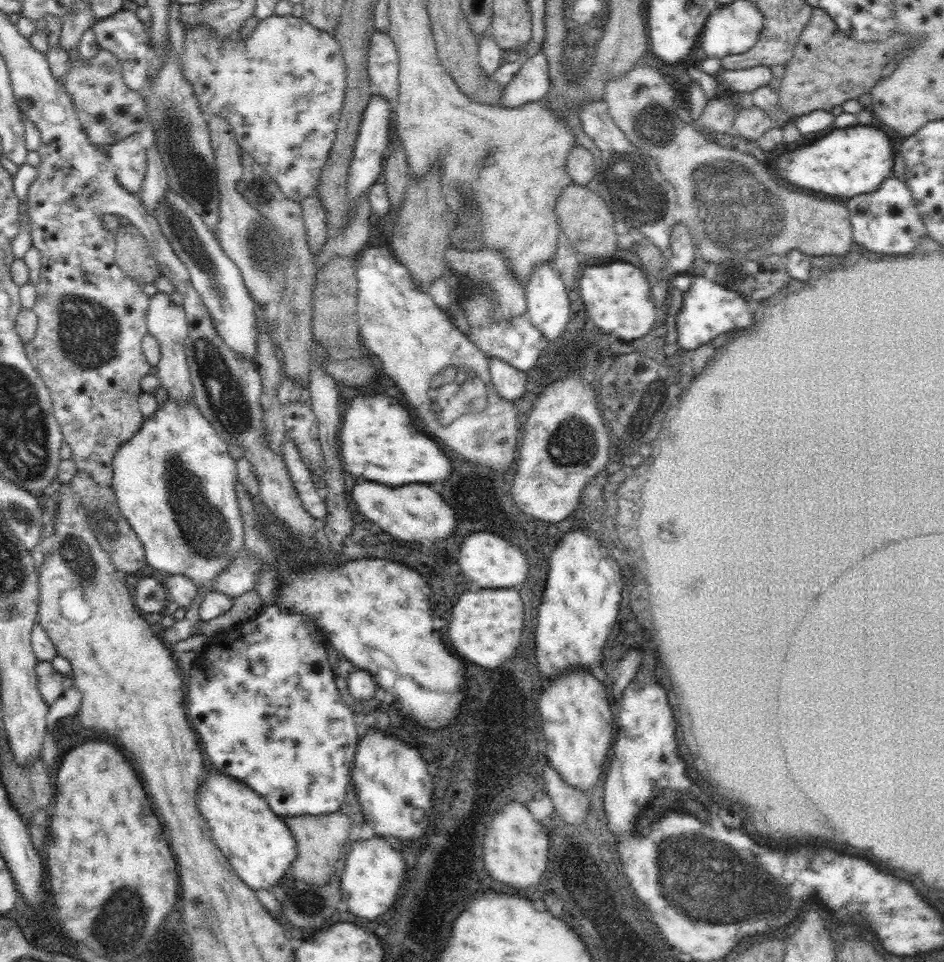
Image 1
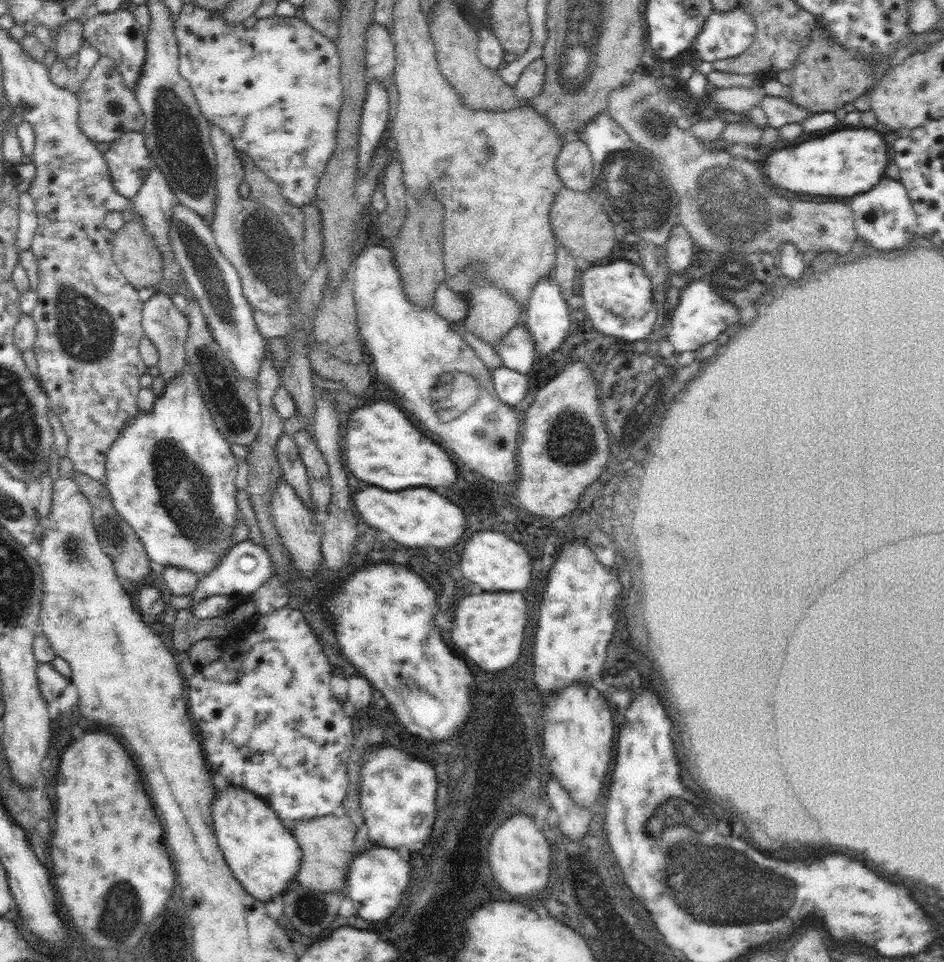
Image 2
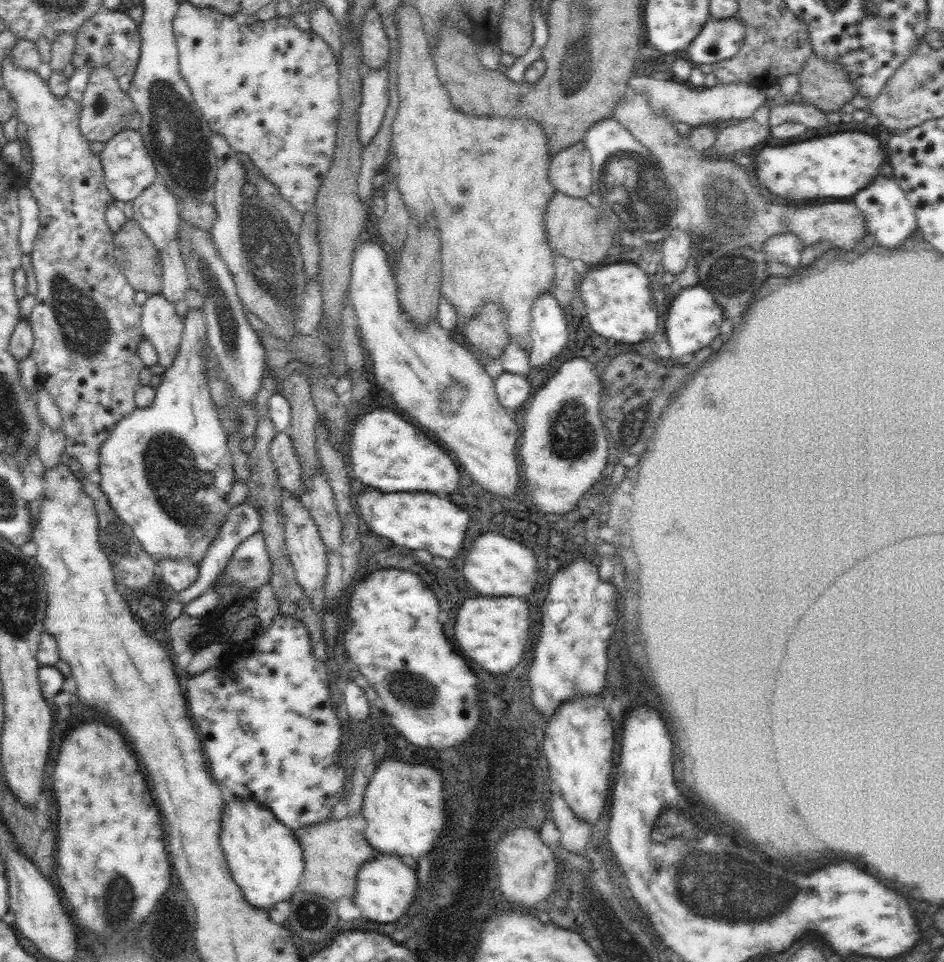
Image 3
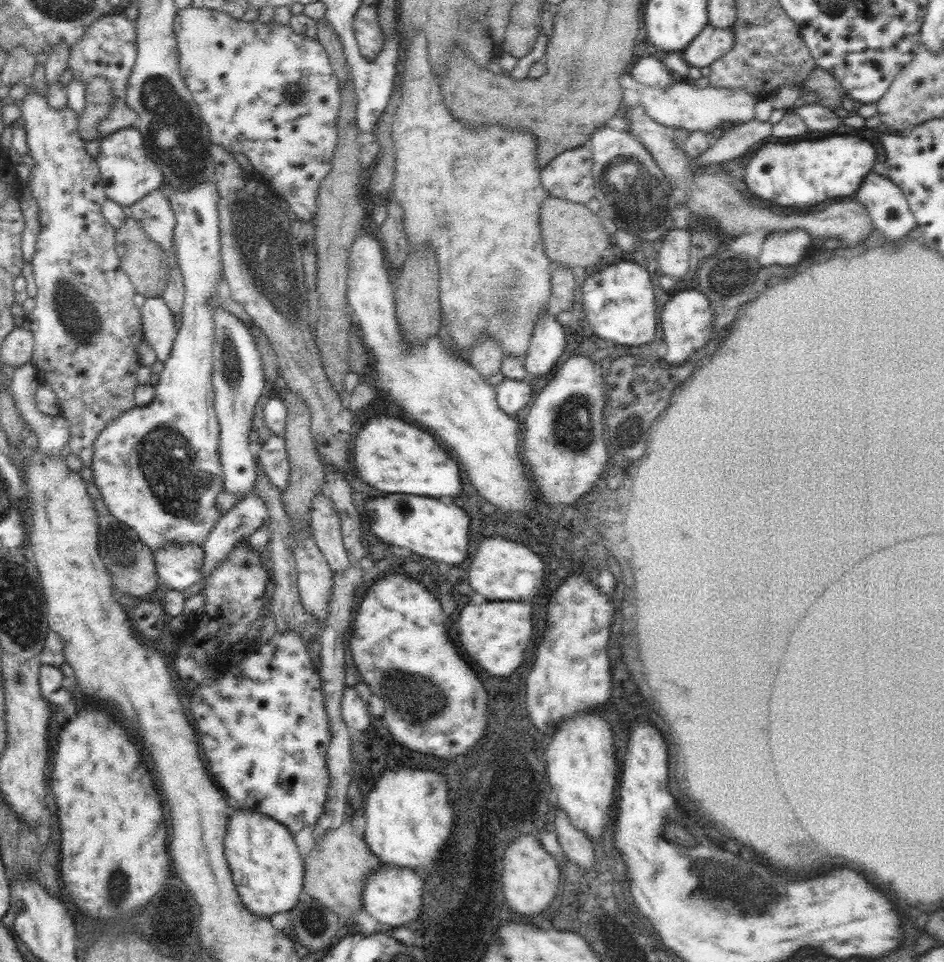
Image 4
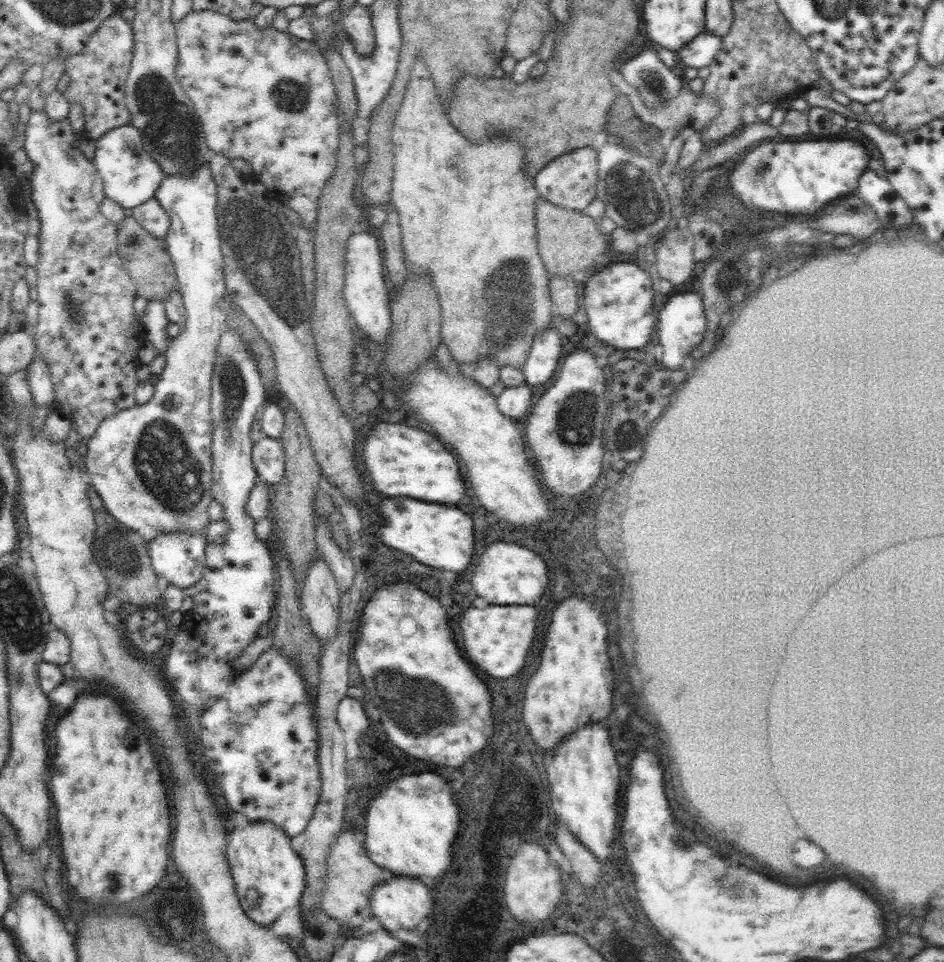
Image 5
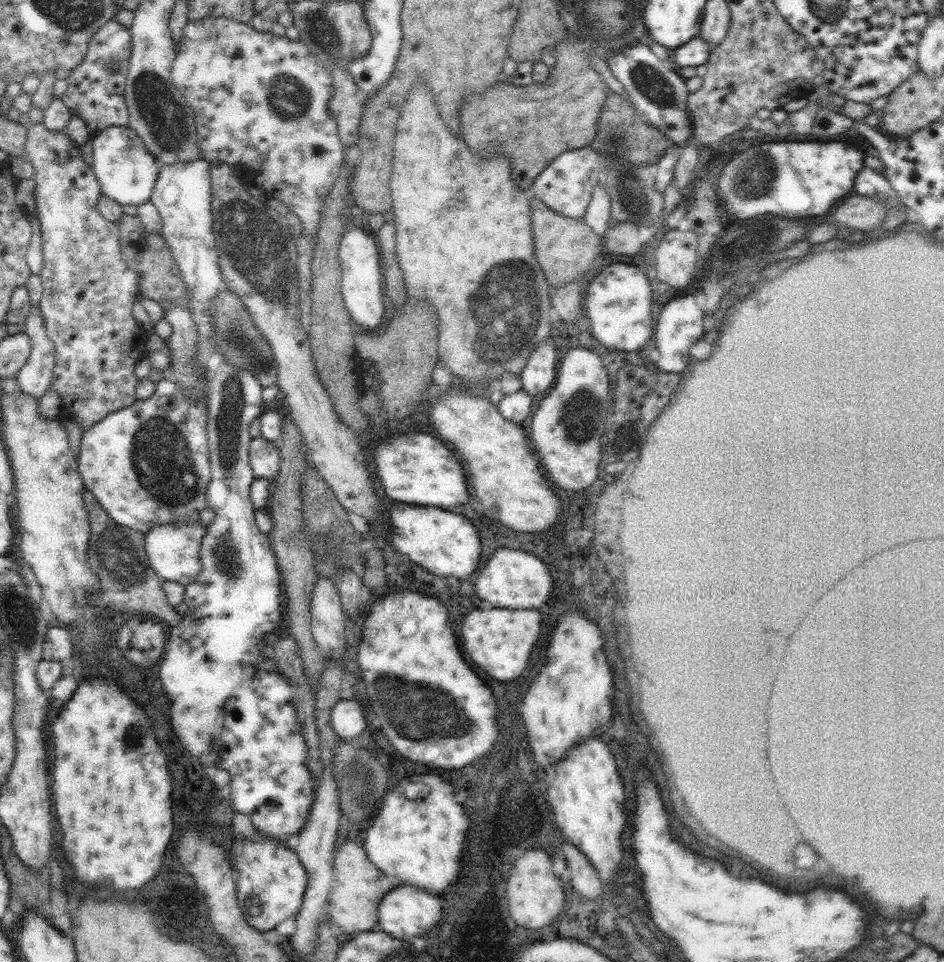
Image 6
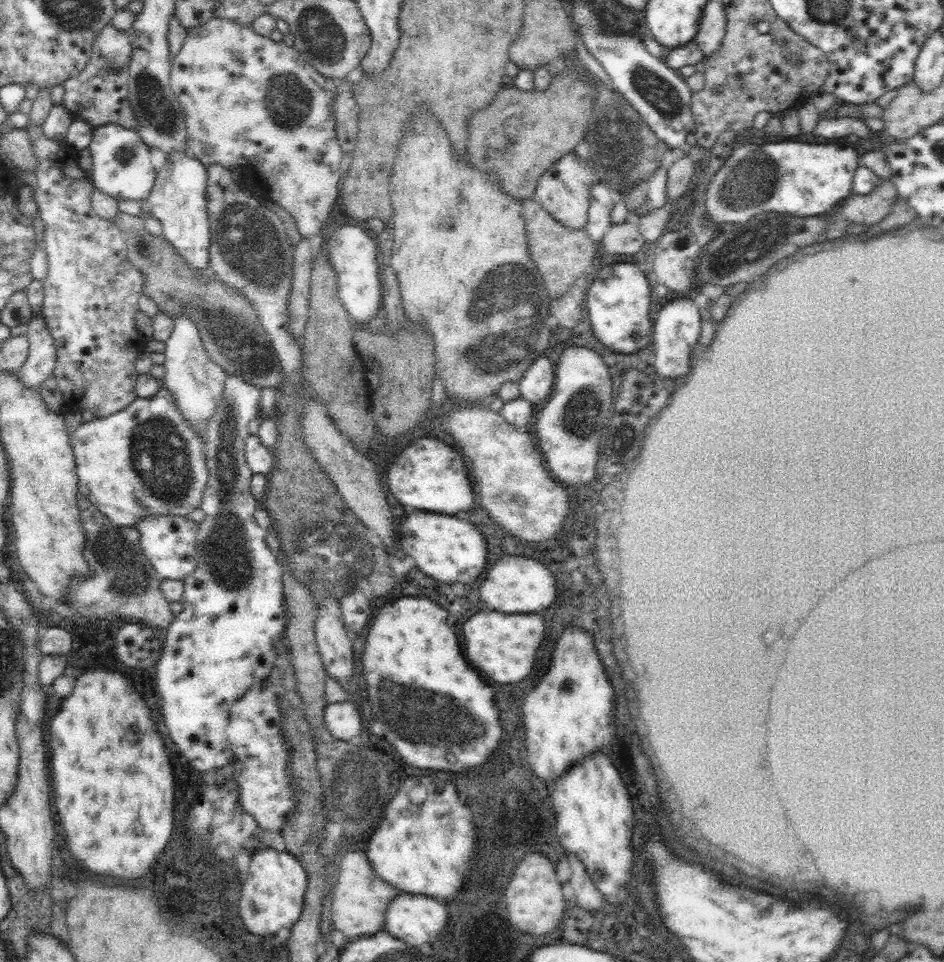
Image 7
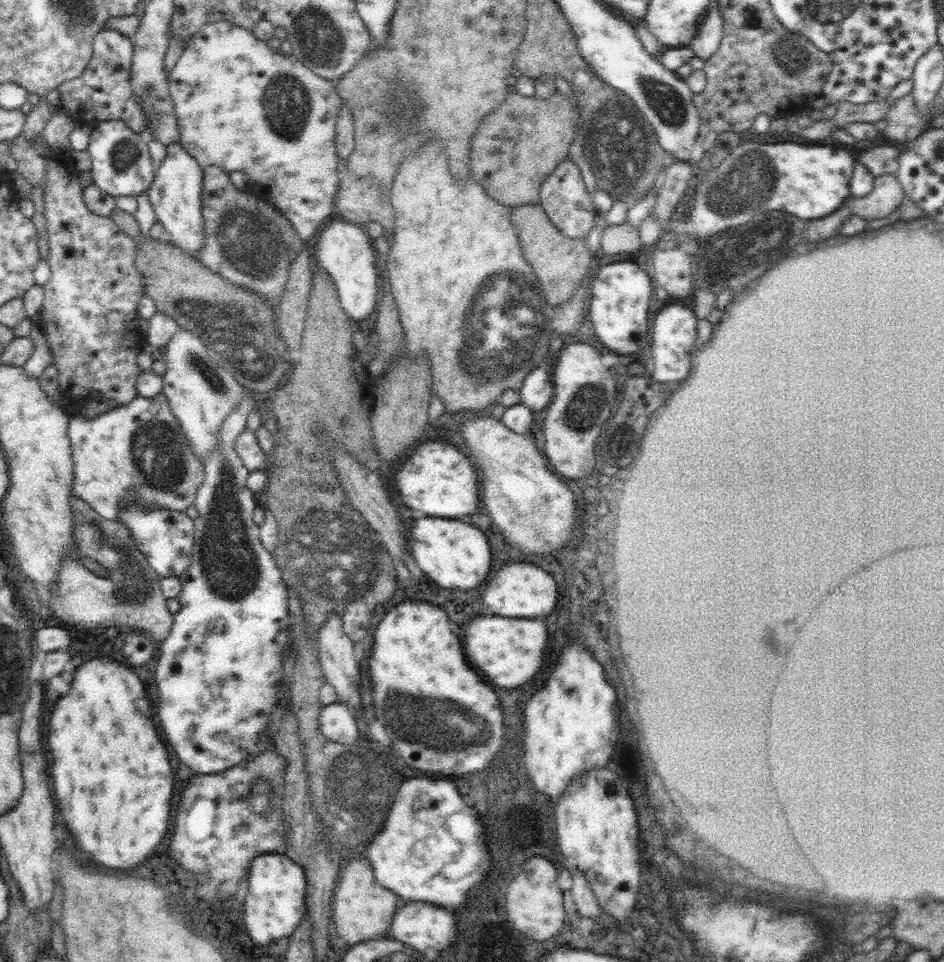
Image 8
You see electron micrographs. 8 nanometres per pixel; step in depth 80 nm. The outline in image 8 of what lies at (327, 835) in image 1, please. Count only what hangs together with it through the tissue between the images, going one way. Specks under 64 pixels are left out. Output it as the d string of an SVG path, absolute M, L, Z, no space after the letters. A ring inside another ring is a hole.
M353 854L344 861L339 880L335 888L334 924L339 940L349 945L363 940L376 940L386 937L396 911L404 906L405 900L396 893L382 886L374 876L372 865L364 856Z

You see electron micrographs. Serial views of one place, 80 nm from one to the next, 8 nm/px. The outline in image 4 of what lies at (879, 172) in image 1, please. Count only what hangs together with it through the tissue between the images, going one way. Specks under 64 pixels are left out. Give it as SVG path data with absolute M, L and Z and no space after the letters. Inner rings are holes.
M830 136L826 140L806 140L796 144L768 144L757 150L734 160L722 163L723 170L727 170L730 176L741 178L741 184L762 203L767 203L780 208L814 208L820 202L828 198L838 196L850 196L858 189L864 177L872 171L876 162L876 148L860 136Z

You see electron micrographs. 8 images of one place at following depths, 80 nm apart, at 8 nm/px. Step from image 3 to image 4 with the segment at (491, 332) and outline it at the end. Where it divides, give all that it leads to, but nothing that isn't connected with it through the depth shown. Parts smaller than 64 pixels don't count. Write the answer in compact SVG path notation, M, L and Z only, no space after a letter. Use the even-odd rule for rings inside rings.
M489 334L477 336L477 341L469 352L467 359L469 363L486 380L501 371L502 359L505 357L502 347L497 340L494 340Z

